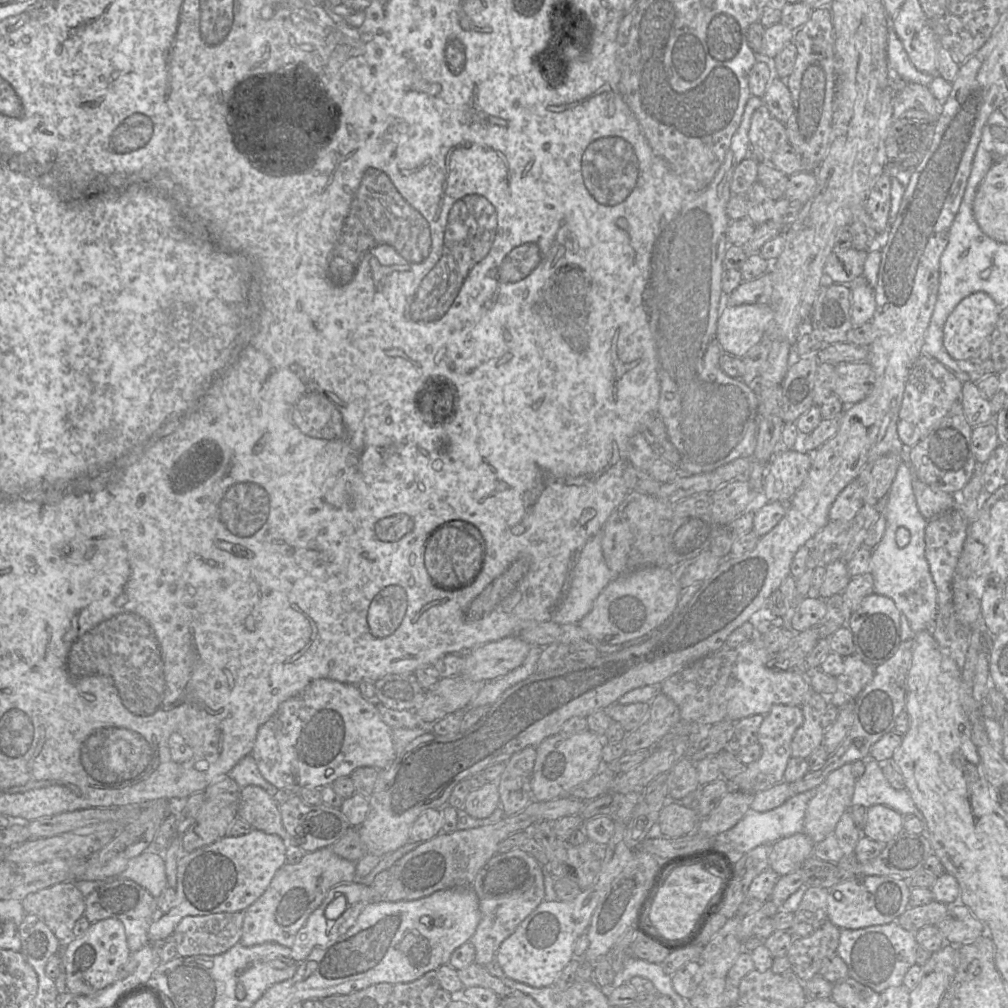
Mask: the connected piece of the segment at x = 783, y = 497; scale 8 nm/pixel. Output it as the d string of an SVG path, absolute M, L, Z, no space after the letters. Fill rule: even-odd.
M794 448L780 449L771 459L763 478L767 501L789 501L807 478L811 465L812 453Z

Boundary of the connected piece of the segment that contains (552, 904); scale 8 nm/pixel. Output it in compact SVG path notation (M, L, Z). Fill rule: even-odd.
M614 823L614 833L606 845L606 854L601 861L601 868L595 882L589 888L582 890L572 901L544 900L518 925L514 933L502 942L495 960L500 964L507 978L534 988L551 986L575 957L573 952L575 942L586 933L595 908L606 896L613 880L634 859L634 850L628 848L624 842L626 825Z

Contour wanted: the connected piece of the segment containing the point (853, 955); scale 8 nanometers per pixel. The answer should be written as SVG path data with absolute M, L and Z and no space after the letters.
M897 922L875 925L860 929L841 929L837 955L846 963L849 977L868 986L877 993L881 993L891 986L900 986L910 967L916 963L916 951L918 948L915 932L902 928Z

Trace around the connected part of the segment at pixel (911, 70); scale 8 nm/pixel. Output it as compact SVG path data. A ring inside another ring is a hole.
M889 19L887 56L894 78L902 84L916 83L928 86L935 75L938 75L920 72L913 66L900 39L891 27L891 19Z

